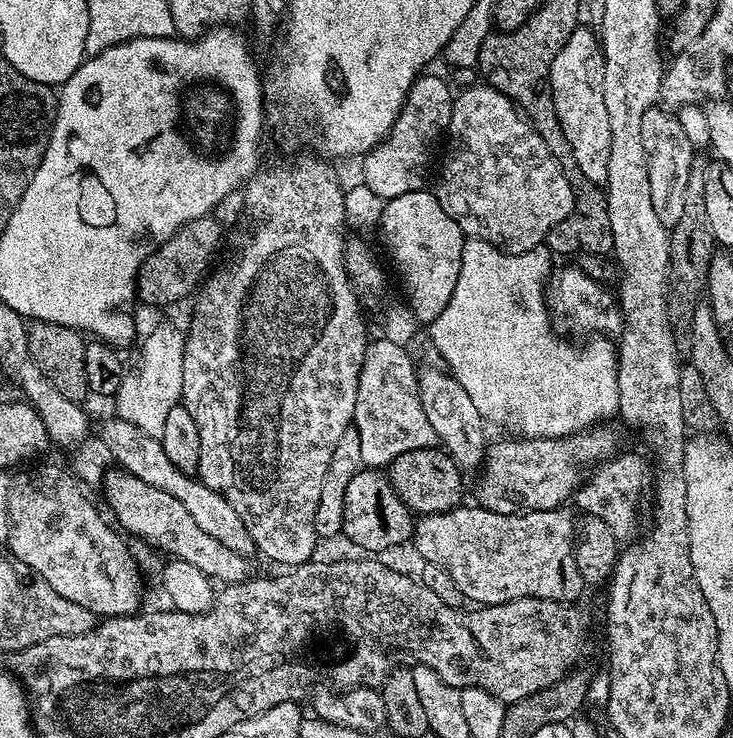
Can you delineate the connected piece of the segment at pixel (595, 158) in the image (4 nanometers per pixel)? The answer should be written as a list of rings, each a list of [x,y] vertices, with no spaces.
[[[581,26],[570,34],[566,46],[558,50],[558,58],[554,58],[554,66],[550,66],[550,90],[554,98],[554,110],[558,114],[558,122],[562,126],[562,134],[566,134],[566,142],[570,142],[570,150],[574,150],[574,162],[578,162],[578,170],[590,182],[606,185],[606,162],[610,158],[610,114],[606,114],[606,66],[604,65],[604,46],[595,31]]]

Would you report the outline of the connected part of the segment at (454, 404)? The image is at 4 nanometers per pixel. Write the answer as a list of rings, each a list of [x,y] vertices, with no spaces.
[[[428,364],[421,367],[418,372],[420,382],[420,405],[426,414],[426,422],[434,426],[434,434],[437,441],[442,445],[443,451],[451,456],[454,463],[460,465],[461,469],[479,469],[484,463],[486,455],[486,439],[484,440],[484,428],[486,421],[478,414],[478,406],[462,390],[462,386],[452,376],[451,372],[443,367],[435,368]]]

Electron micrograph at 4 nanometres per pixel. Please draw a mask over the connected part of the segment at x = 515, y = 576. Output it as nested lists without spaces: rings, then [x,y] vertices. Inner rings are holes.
[[[461,506],[449,512],[439,512],[420,516],[415,521],[411,543],[416,544],[416,552],[424,564],[436,564],[458,586],[465,601],[473,600],[476,606],[505,604],[518,598],[542,598],[559,604],[571,605],[586,588],[578,574],[574,555],[574,520],[568,510],[555,512],[529,512],[527,510],[511,516],[488,512],[483,506],[467,508]]]

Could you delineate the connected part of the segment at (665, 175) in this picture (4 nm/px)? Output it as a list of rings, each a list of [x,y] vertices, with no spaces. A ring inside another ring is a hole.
[[[657,106],[642,114],[642,146],[646,146],[646,166],[650,170],[650,199],[654,215],[662,226],[671,230],[681,219],[686,182],[689,181],[694,149],[682,131],[679,115]]]

